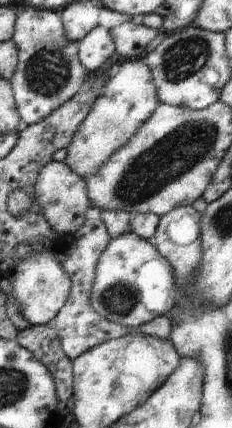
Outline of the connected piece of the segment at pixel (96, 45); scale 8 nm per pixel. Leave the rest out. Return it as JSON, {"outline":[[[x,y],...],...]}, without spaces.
{"outline":[[[99,25],[84,36],[78,44],[78,58],[88,72],[99,70],[116,51],[109,30]]]}

